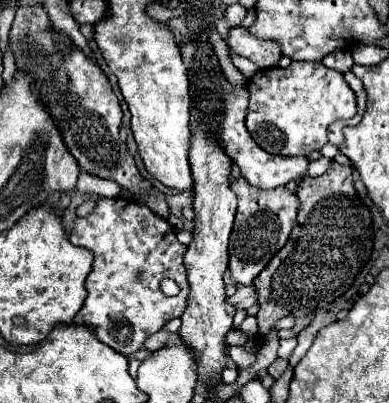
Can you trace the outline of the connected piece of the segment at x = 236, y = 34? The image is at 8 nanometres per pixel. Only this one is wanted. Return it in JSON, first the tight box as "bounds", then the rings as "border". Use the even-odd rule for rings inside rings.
{"bounds":[227,27,281,67],"border":[[[233,27],[227,37],[227,45],[241,57],[251,59],[257,67],[273,67],[281,59],[281,47],[275,41],[255,39],[245,27]]]}

